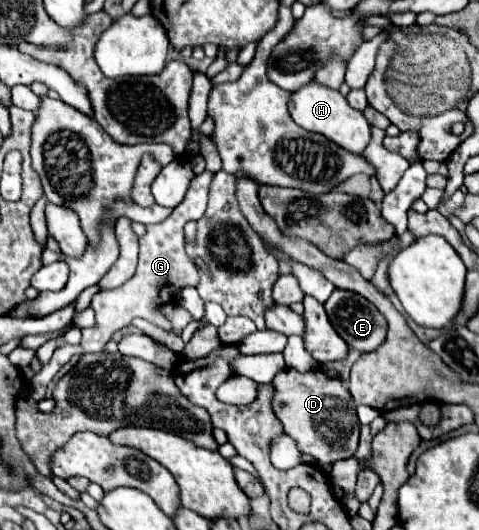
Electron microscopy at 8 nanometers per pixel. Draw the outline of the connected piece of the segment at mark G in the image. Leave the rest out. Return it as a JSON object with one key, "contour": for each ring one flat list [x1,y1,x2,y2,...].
{"contour":[[205,170,201,174,197,174,193,180,191,180,191,186,185,194,185,200,171,212,171,216,161,222,161,224,153,224,153,226,147,226,147,234,143,238,139,238,139,244,141,244,141,250,139,250,139,266,137,266,137,272,133,278,129,278,123,286,119,288,113,288,113,290,99,290,91,304,93,304,93,310,95,310,95,316,99,316,101,320,107,320,109,318,109,324,103,324,103,326,109,326,109,336,123,328,123,326,129,326,133,318,141,316,141,318,147,318,149,322,161,326,161,328,169,328,171,324,165,320,165,316,159,312,159,306,175,300,175,294,183,288,183,286,197,286,199,282,199,274,197,274,197,268,193,264,193,260,185,254,185,242,183,242,183,226,187,220,199,220,207,208,207,192,209,192,209,184,213,180,213,172]]}

